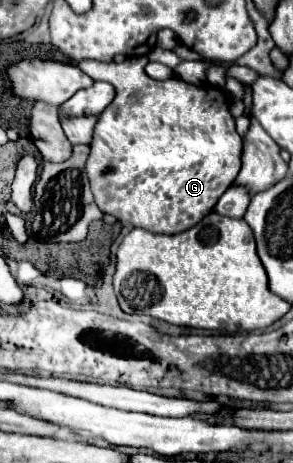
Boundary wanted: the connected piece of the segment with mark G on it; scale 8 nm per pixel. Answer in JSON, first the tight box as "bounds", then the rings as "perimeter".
{"bounds":[79,56,243,234],"perimeter":[[[147,56],[125,58],[121,64],[99,60],[79,62],[79,68],[93,80],[105,80],[117,90],[115,100],[99,116],[85,170],[89,174],[95,202],[105,214],[155,234],[179,234],[193,228],[205,214],[209,214],[221,192],[235,182],[241,170],[243,138],[235,130],[229,100],[221,88],[209,84],[193,86],[177,76],[169,80],[153,80],[145,74],[147,62]]]}

